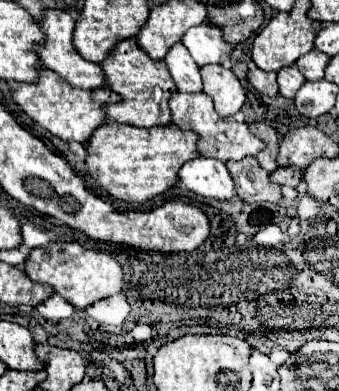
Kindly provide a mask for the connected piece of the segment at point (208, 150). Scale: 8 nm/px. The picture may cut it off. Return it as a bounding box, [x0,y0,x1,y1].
[169,93,263,161]

